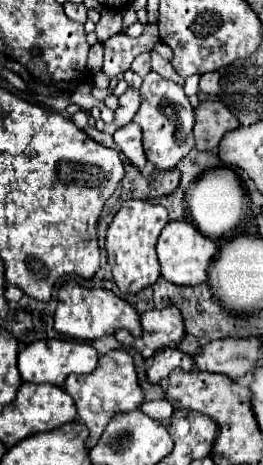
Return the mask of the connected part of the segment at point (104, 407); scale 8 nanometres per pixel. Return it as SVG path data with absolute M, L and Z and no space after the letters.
M118 348L118 350L110 350L108 354L100 356L98 360L98 368L92 374L84 374L84 376L68 376L68 380L64 382L66 392L74 398L76 408L78 408L78 418L88 426L90 436L86 440L88 448L94 448L104 432L104 428L108 426L108 422L122 412L132 412L136 408L142 406L144 402L144 390L138 382L138 374L134 368L134 360L132 356Z

